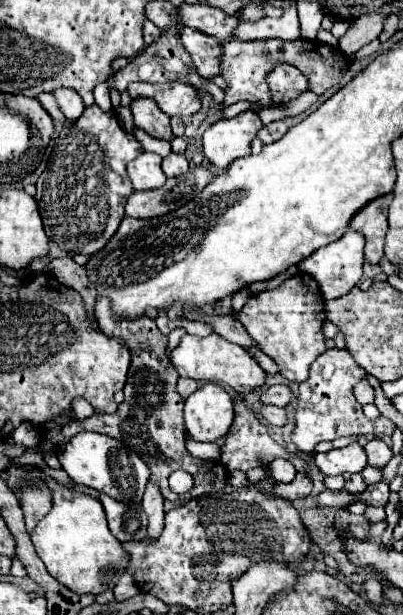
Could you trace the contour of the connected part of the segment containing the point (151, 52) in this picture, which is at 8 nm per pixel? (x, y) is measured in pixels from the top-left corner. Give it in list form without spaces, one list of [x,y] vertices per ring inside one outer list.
[[[174,26],[168,28],[168,30],[164,30],[162,36],[160,36],[154,44],[146,46],[140,54],[136,54],[136,56],[130,60],[130,64],[114,76],[116,90],[118,90],[118,92],[124,92],[132,80],[142,80],[142,82],[174,82],[174,80],[178,80],[178,82],[190,84],[190,86],[194,86],[194,88],[206,90],[208,94],[214,96],[214,100],[216,100],[218,104],[220,104],[220,100],[224,100],[224,90],[220,90],[214,82],[208,82],[208,80],[204,80],[202,76],[196,74],[196,70],[194,70],[194,66],[192,66],[192,58],[190,58],[188,52],[184,50],[184,46],[182,46],[182,42],[180,42],[180,32],[178,32],[178,28],[174,28]]]

